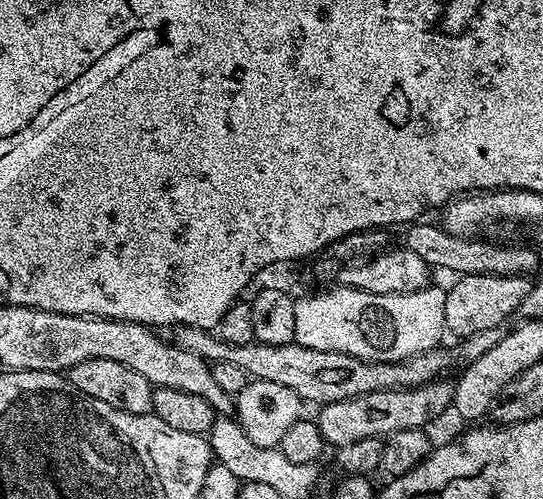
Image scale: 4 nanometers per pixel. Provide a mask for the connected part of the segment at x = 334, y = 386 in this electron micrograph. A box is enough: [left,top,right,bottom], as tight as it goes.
[175,323,511,405]

